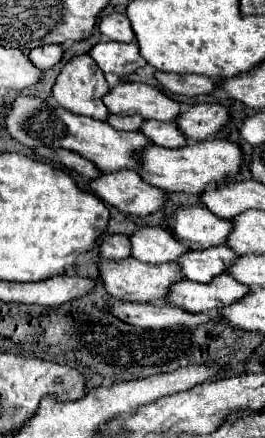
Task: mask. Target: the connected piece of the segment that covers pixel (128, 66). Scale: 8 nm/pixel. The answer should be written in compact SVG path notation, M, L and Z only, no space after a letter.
M100 42L92 48L90 56L104 70L104 74L116 74L120 78L146 66L146 60L140 56L136 42Z

